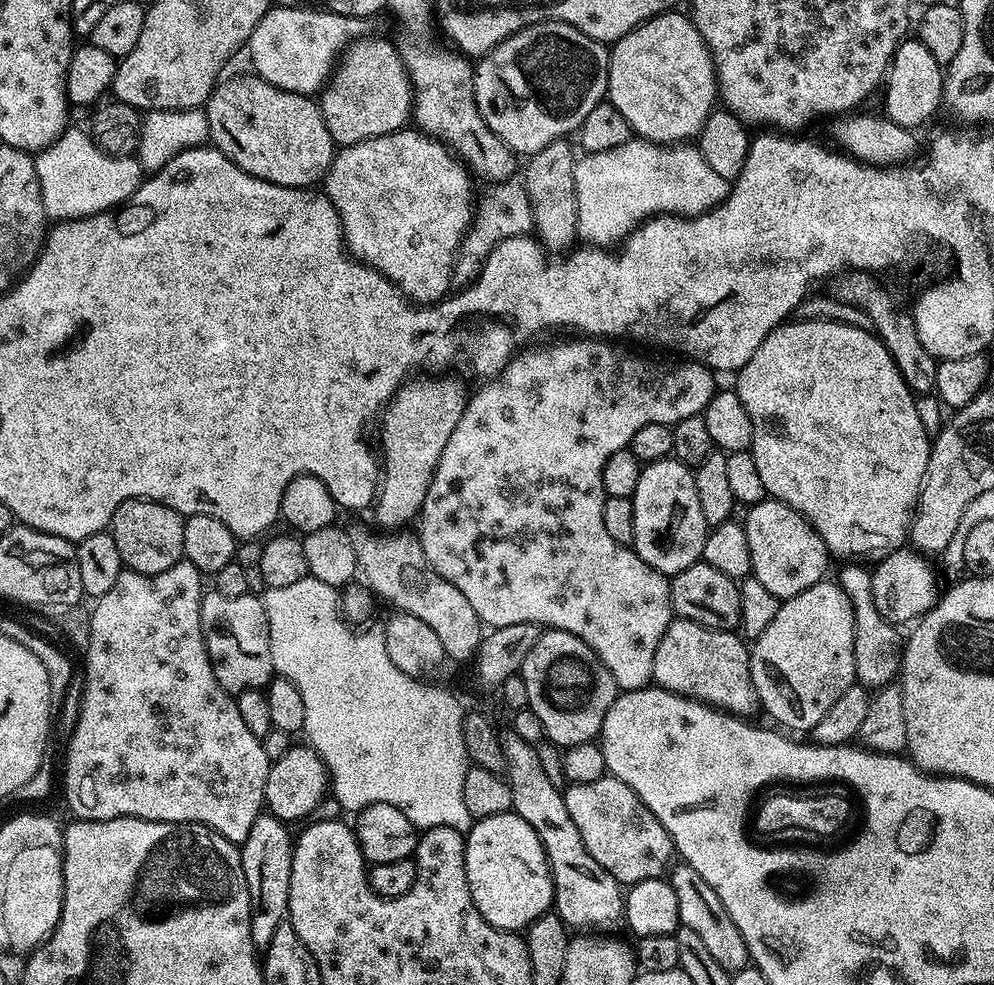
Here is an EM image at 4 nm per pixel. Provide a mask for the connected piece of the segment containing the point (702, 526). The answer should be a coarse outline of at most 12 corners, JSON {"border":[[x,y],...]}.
{"border":[[675,458],[643,465],[632,495],[642,562],[671,578],[710,529],[696,478]]}

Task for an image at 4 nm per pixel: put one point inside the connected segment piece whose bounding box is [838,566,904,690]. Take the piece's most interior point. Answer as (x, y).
(878, 649)

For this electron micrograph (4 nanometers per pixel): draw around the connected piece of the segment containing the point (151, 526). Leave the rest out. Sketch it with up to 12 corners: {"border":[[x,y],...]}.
{"border":[[127,500],[110,531],[125,569],[153,576],[184,559],[180,513]]}

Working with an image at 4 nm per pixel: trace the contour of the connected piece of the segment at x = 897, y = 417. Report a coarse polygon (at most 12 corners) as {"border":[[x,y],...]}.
{"border":[[875,331],[735,373],[765,493],[833,557],[905,547],[930,432]]}

